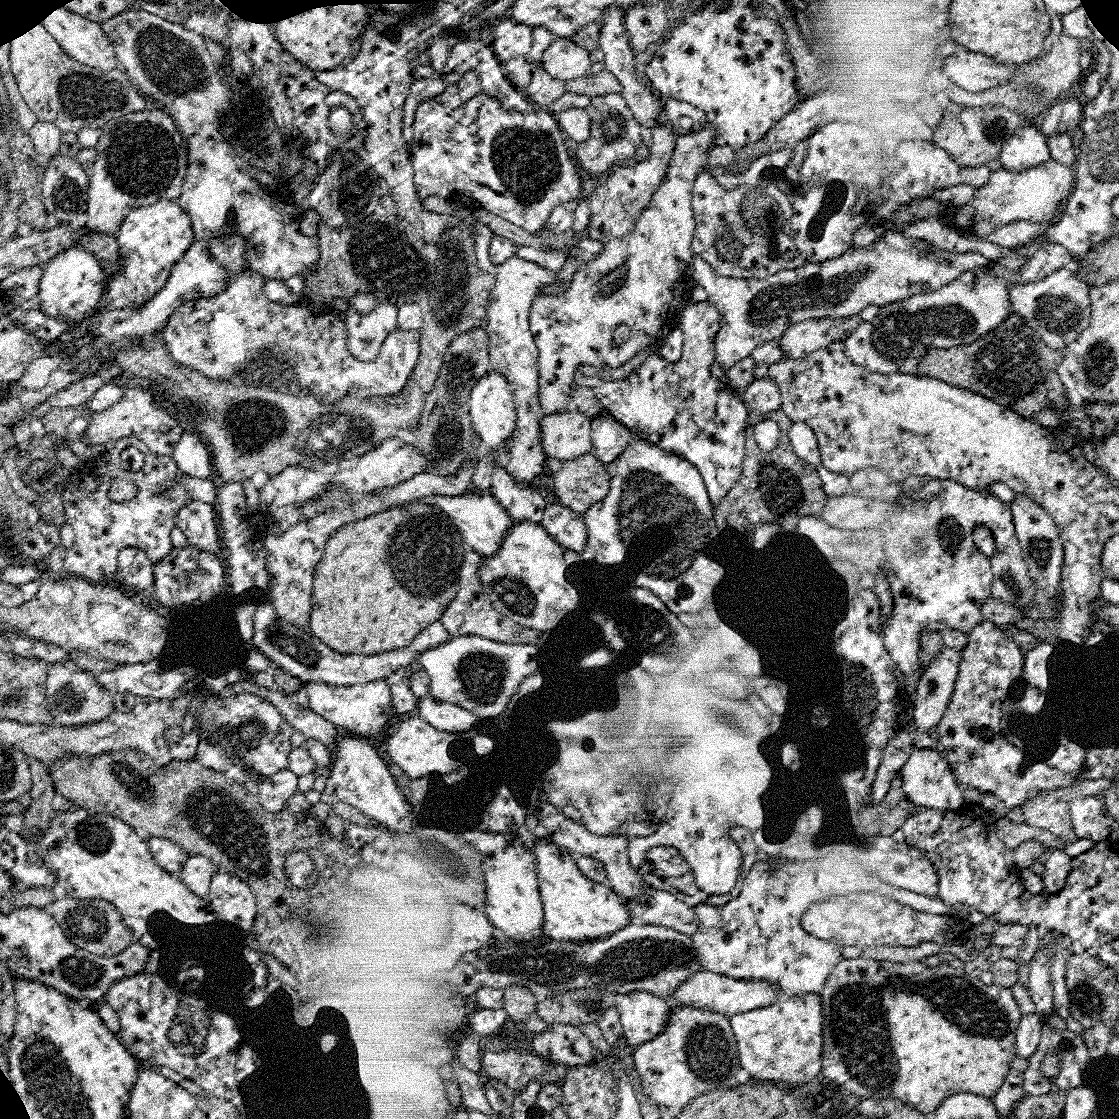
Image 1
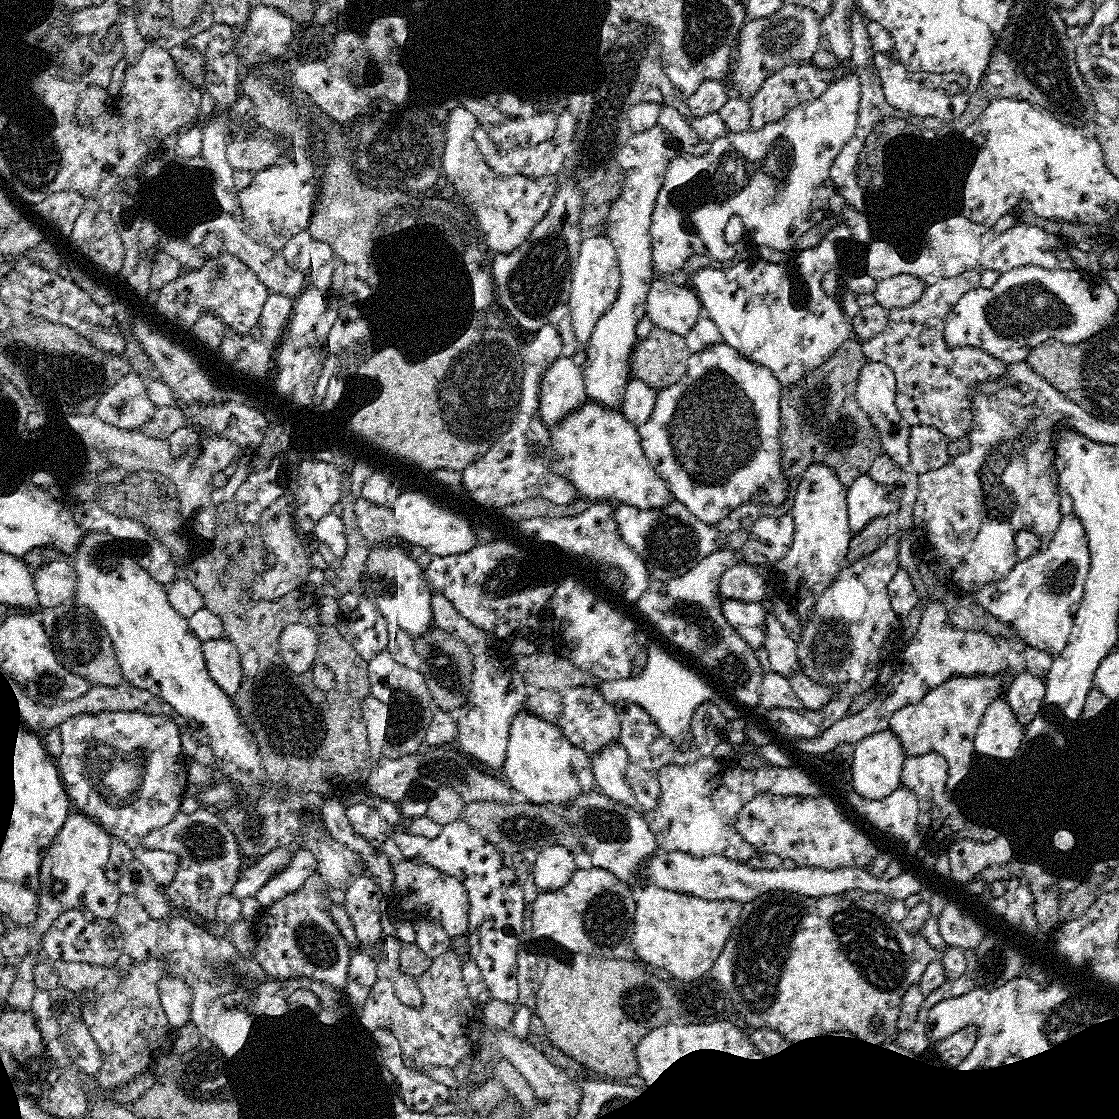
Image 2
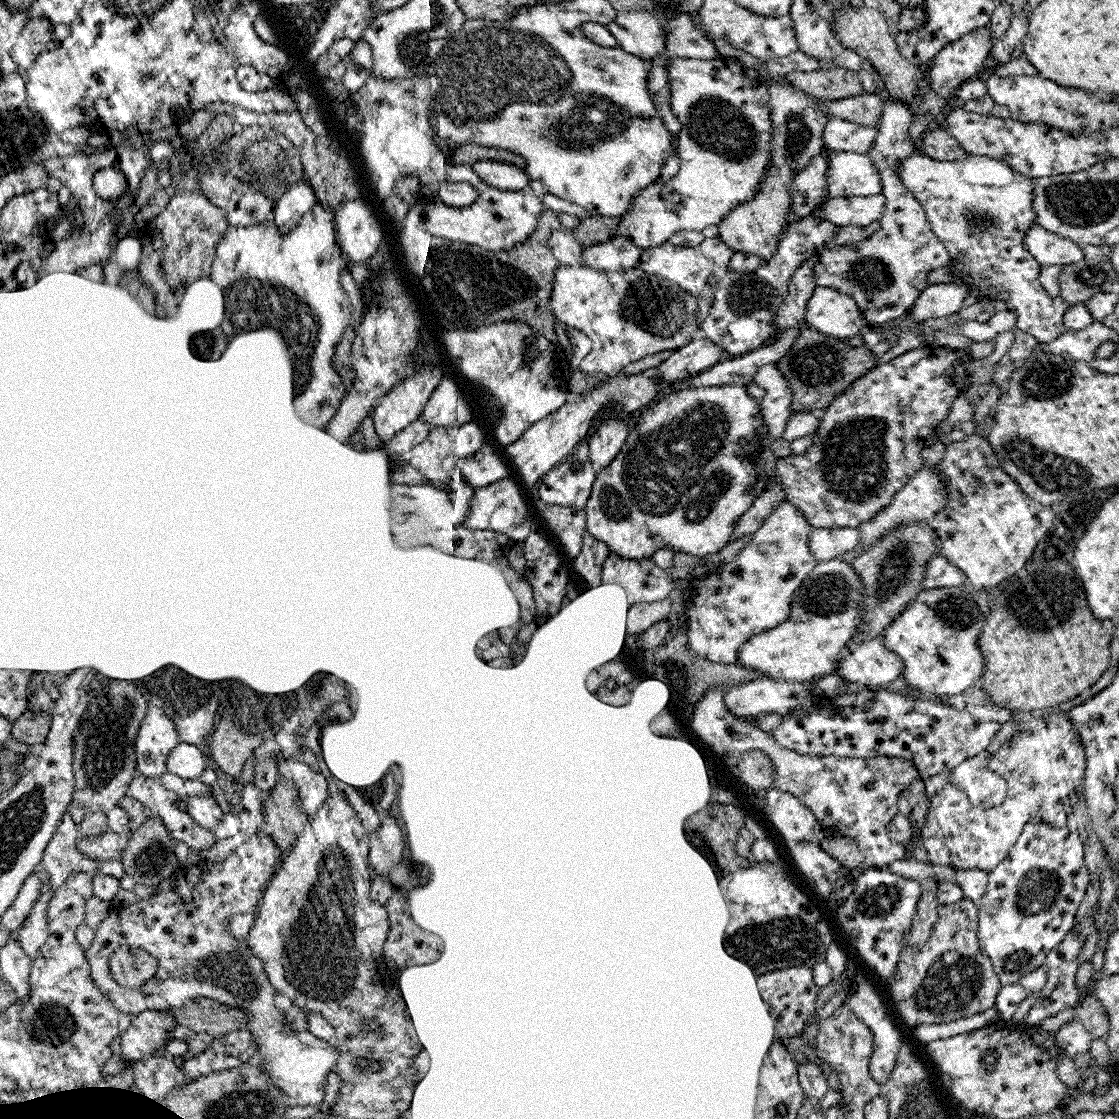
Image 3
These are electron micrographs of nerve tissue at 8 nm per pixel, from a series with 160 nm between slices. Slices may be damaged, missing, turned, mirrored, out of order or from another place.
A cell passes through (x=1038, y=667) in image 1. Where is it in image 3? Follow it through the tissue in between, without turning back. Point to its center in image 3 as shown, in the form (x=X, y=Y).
(x=852, y=174)

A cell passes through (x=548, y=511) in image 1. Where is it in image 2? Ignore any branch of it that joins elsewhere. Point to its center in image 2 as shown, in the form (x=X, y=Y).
(x=638, y=400)

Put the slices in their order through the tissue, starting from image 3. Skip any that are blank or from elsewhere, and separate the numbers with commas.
3, 2, 1

